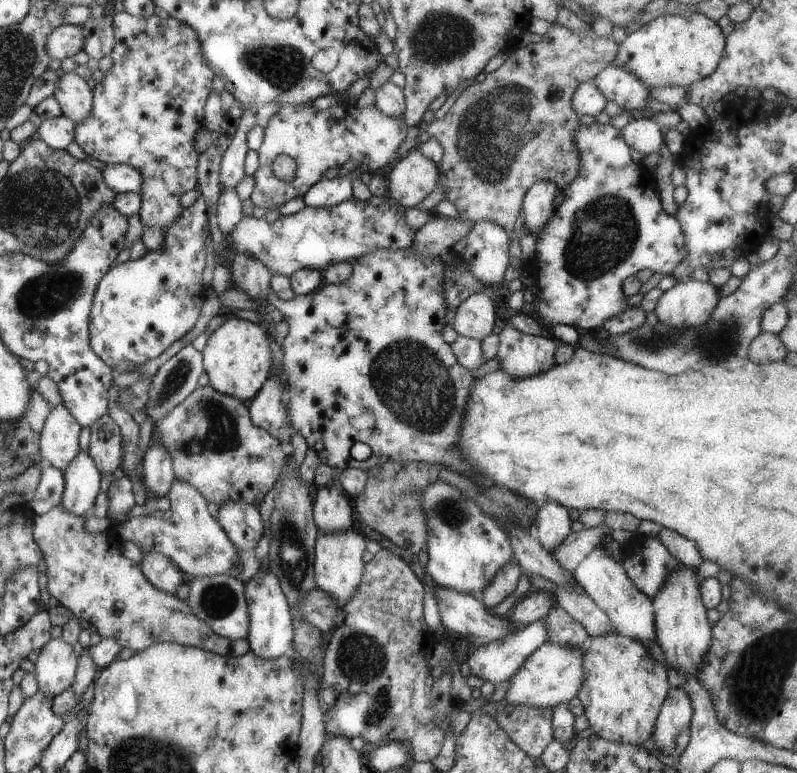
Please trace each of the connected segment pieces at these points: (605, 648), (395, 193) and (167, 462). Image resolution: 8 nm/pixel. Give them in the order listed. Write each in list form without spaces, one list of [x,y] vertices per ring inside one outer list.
[[[620,633],[589,638],[584,650],[584,660],[582,660],[584,682],[577,697],[584,705],[584,715],[590,721],[594,734],[614,742],[644,744],[654,732],[656,718],[670,688],[666,666],[654,660],[650,650],[640,641]]]
[[[416,148],[411,150],[406,158],[394,162],[392,170],[387,177],[388,195],[398,204],[406,208],[416,208],[424,198],[434,191],[438,184],[438,163],[426,158]]]
[[[150,440],[144,455],[144,486],[154,498],[166,497],[175,480],[172,456],[160,444]]]

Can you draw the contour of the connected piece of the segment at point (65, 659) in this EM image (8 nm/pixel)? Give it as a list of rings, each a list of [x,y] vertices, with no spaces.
[[[61,637],[51,638],[41,647],[34,663],[39,691],[54,698],[74,682],[79,656],[72,644]]]

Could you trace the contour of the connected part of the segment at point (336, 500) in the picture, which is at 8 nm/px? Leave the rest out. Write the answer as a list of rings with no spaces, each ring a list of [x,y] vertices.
[[[338,480],[315,488],[313,495],[313,518],[317,532],[336,534],[352,528],[353,505]]]

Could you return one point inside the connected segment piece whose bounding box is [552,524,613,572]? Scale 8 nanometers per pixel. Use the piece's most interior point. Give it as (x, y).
(576, 546)

